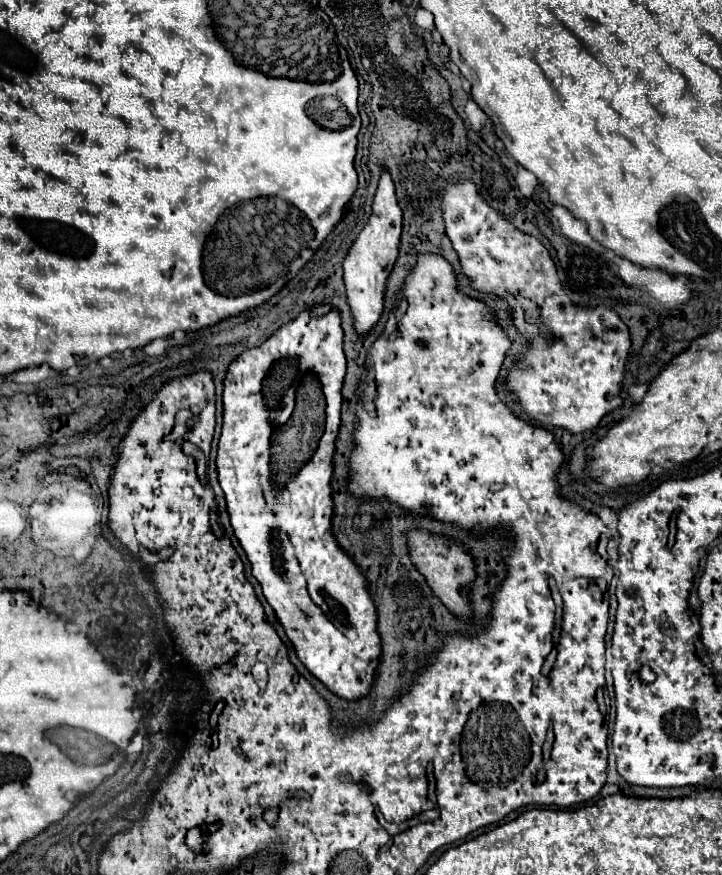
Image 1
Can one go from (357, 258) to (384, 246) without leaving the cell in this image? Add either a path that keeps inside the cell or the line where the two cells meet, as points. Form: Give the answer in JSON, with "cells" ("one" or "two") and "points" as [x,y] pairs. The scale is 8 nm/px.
{"cells":"one","points":[[370,250]]}

